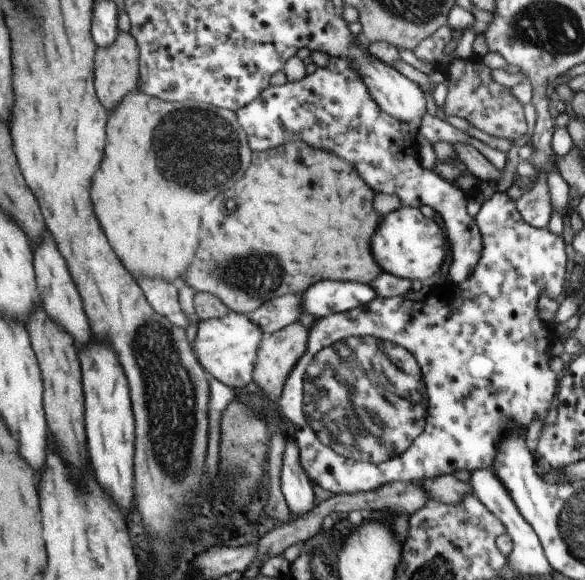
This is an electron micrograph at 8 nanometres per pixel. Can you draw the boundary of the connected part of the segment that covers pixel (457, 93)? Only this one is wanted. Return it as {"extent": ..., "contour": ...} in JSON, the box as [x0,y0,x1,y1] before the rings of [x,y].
{"extent":[412,25,526,140],"contour":[[[448,25],[441,26],[421,40],[412,52],[416,58],[426,62],[433,62],[436,69],[441,71],[443,76],[448,80],[448,89],[441,106],[445,116],[459,116],[464,118],[470,126],[474,126],[498,138],[506,138],[506,140],[516,140],[526,132],[526,124],[524,124],[524,114],[520,103],[510,94],[509,88],[498,86],[492,78],[490,78],[490,70],[488,67],[480,63],[479,58],[470,57],[468,59],[452,60],[453,54],[446,54],[443,48],[450,42],[450,31]]]}

